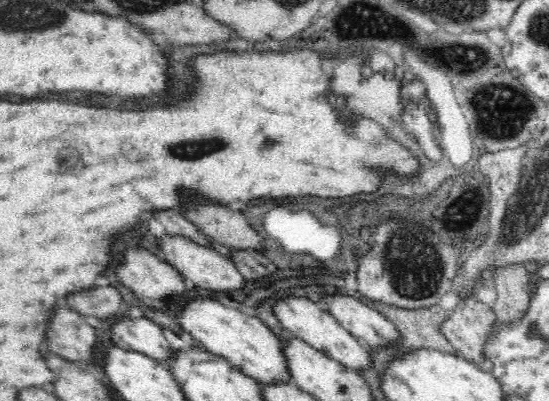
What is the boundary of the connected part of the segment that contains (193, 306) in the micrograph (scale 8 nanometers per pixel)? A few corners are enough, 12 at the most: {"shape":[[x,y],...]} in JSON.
{"shape":[[196,296],[184,332],[263,385],[291,380],[279,335],[259,317]]}

